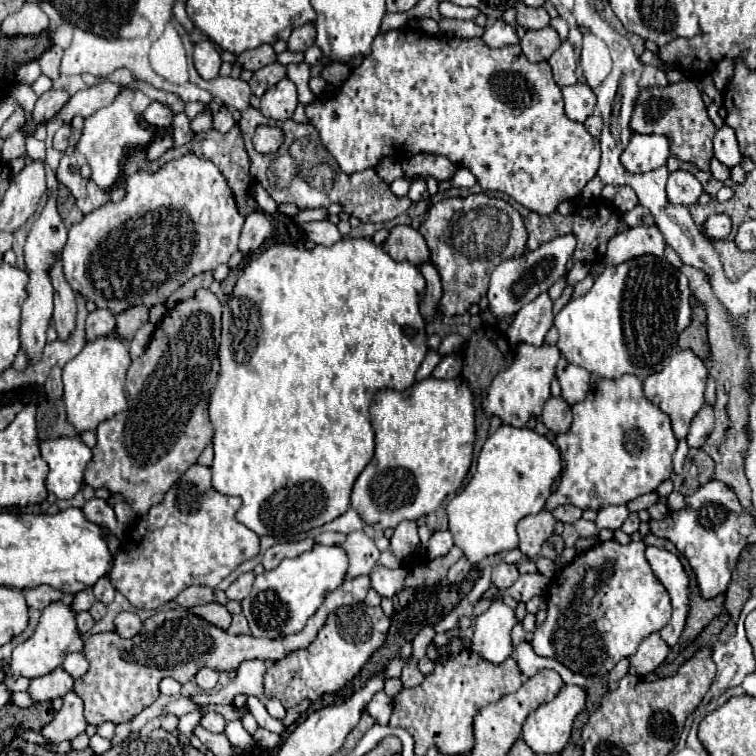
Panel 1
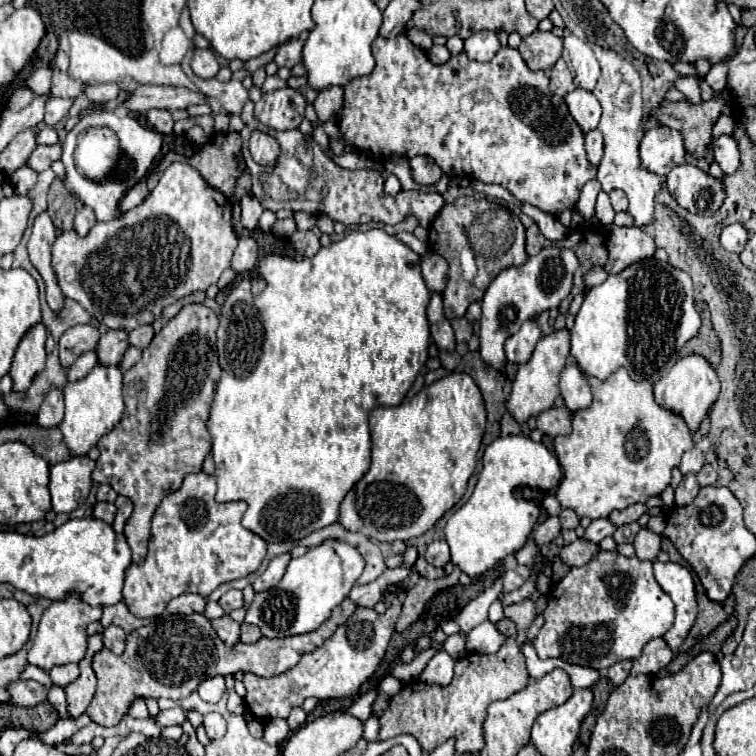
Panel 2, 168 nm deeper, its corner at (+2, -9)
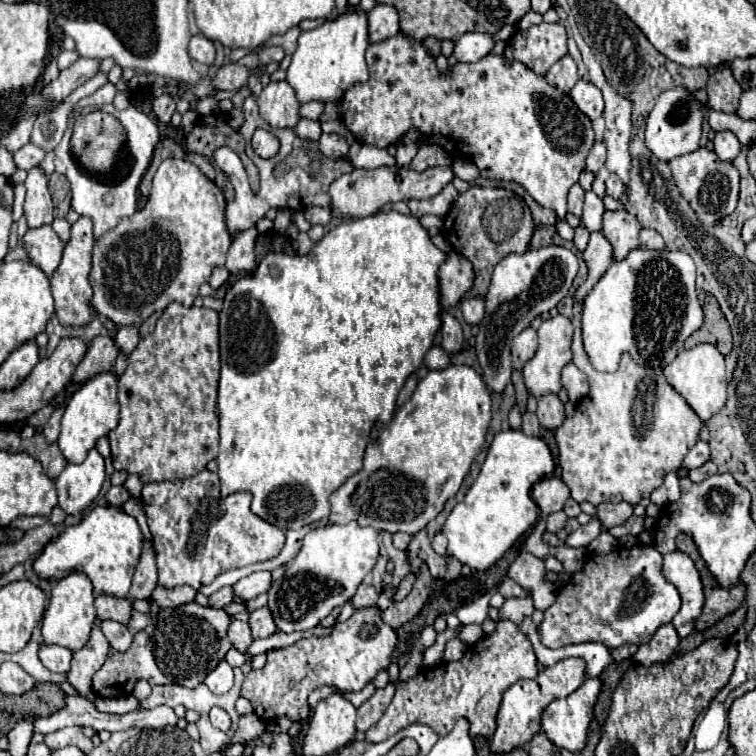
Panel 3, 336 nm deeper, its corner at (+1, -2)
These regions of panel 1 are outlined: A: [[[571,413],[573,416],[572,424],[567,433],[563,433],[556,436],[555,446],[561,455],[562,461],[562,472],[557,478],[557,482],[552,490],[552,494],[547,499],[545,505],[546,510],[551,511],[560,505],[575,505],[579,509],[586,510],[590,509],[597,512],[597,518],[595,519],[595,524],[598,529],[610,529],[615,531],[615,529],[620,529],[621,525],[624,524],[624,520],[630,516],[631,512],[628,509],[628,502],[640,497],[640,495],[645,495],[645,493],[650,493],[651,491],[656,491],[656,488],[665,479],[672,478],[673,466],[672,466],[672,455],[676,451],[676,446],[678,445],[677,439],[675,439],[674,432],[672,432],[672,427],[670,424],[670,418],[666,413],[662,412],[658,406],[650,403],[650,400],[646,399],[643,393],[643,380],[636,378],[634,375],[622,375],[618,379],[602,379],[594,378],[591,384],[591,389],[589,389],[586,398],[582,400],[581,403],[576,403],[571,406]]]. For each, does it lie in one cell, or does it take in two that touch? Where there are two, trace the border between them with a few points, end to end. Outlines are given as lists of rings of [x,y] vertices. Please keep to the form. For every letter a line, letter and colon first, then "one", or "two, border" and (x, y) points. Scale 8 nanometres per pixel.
A: two, border (626, 505), (604, 506), (596, 511)

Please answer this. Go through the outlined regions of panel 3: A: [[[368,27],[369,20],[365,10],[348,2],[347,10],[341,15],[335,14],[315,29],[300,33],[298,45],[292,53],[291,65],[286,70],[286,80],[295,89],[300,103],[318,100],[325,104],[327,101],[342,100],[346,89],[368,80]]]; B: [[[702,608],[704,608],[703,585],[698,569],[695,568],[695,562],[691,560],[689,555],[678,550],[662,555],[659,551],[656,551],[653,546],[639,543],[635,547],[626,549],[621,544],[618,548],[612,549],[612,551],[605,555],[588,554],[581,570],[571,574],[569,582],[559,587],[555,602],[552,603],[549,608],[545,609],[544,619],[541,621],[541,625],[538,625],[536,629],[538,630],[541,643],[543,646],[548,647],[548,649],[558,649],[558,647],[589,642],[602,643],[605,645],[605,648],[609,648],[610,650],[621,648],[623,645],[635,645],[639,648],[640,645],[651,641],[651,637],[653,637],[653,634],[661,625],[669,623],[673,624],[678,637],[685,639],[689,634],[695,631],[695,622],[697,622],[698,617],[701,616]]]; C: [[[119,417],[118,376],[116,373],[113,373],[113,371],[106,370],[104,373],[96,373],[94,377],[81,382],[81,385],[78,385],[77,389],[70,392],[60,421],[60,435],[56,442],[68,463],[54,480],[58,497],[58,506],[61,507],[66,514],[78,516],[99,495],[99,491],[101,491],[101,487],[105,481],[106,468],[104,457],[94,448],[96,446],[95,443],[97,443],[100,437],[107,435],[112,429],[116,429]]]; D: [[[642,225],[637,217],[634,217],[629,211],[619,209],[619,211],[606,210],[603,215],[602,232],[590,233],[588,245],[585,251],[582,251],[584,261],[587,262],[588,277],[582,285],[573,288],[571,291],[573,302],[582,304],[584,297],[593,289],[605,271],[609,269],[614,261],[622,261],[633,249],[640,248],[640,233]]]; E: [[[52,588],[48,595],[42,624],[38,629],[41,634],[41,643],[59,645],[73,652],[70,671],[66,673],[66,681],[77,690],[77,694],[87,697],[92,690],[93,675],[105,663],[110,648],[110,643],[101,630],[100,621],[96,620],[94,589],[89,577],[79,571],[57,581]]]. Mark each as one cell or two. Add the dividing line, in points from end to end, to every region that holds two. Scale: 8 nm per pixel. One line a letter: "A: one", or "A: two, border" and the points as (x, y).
A: one
B: two, border (664, 555), (661, 561), (662, 575), (676, 588), (680, 597), (678, 611), (671, 622)
C: two, border (93, 448), (81, 462), (68, 462)
D: two, border (602, 232), (612, 247), (612, 258), (614, 260)
E: two, border (96, 620), (84, 645), (73, 652)

